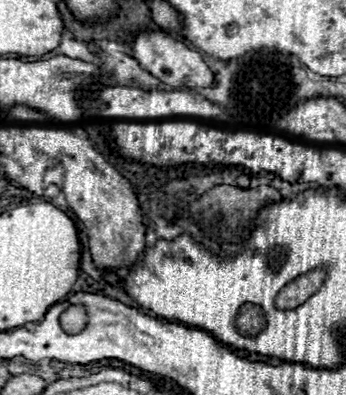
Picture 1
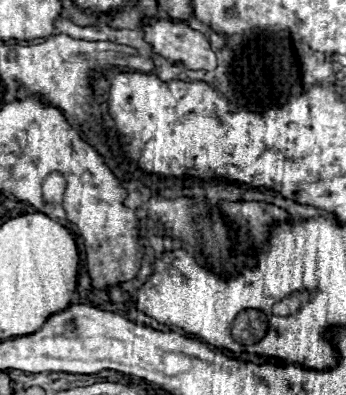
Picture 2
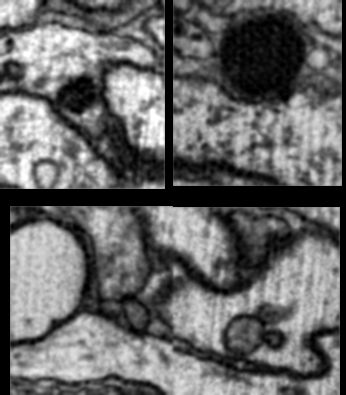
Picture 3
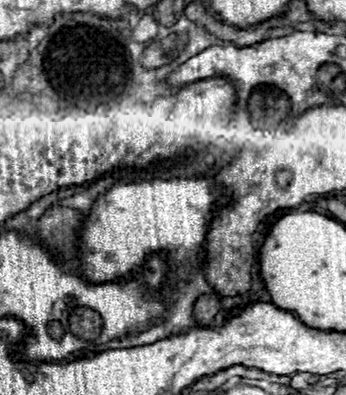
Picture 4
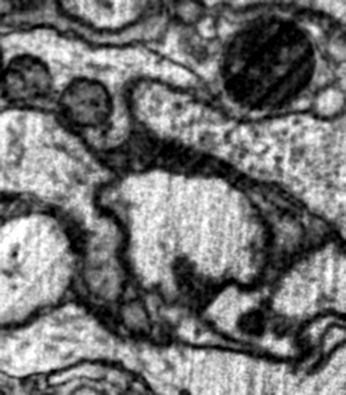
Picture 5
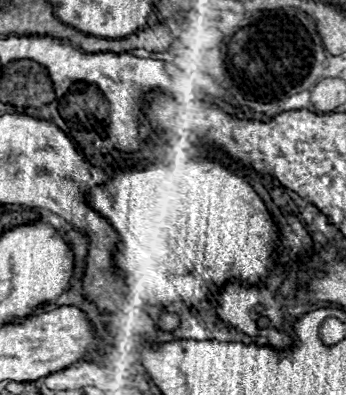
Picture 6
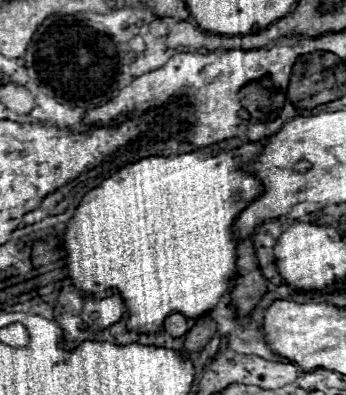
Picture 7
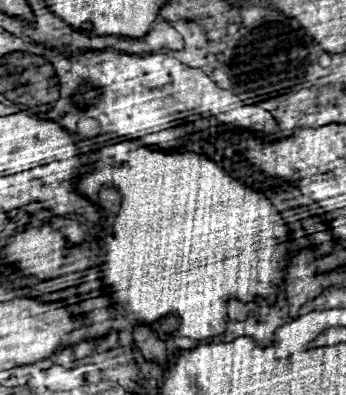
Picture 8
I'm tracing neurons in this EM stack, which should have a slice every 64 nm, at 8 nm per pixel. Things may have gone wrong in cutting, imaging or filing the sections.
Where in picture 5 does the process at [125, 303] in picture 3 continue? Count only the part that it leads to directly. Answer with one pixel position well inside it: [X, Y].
[133, 313]

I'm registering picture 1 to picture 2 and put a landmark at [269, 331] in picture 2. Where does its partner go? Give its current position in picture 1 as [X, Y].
[270, 324]

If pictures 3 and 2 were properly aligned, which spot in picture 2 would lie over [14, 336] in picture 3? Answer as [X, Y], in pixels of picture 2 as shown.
[5, 328]

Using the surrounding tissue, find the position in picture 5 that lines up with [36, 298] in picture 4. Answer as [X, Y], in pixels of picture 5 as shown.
[301, 299]

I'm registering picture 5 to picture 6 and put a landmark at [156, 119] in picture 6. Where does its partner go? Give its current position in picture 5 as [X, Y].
[156, 113]

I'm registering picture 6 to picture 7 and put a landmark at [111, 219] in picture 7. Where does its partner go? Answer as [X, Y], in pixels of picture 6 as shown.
[235, 213]

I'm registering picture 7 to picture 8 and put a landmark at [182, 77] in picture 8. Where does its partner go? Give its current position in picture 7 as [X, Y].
[163, 77]

